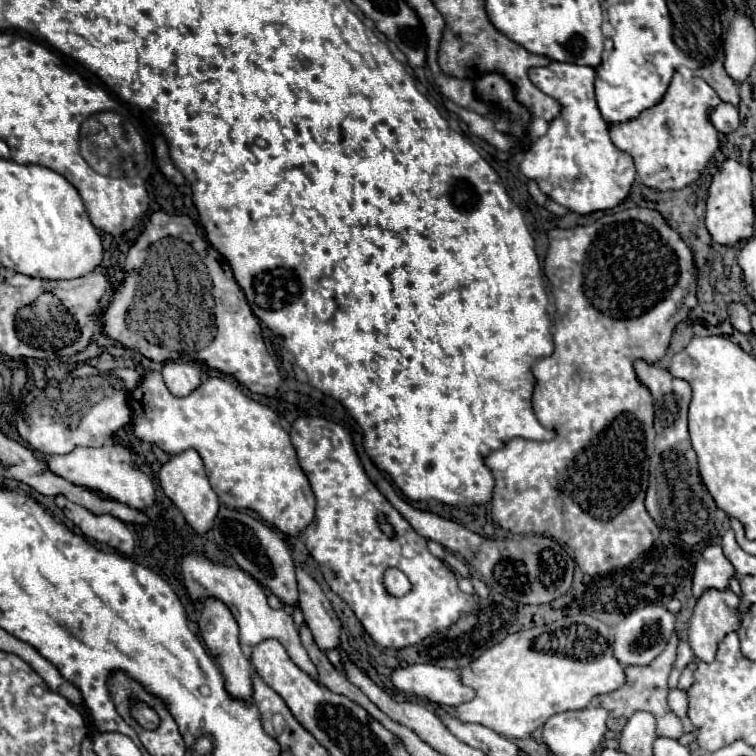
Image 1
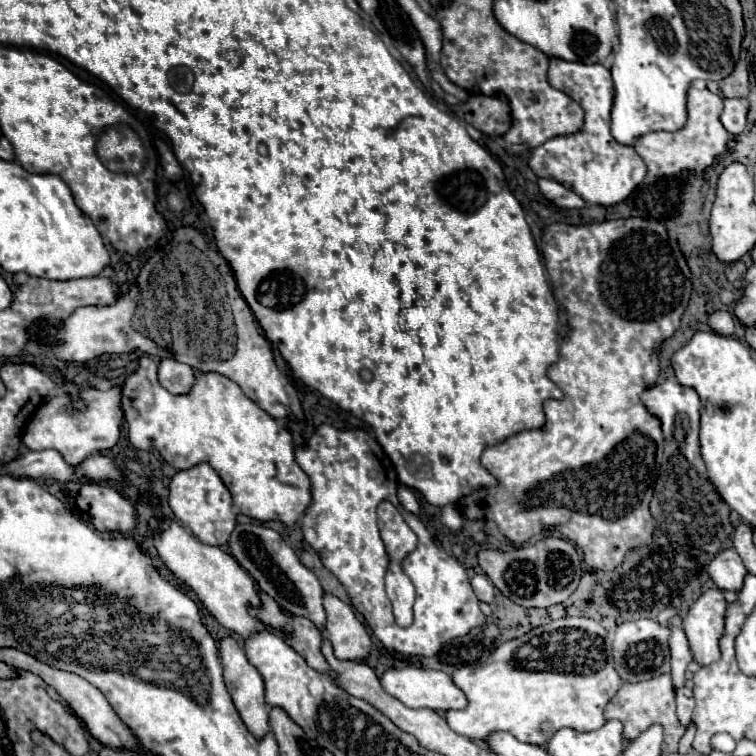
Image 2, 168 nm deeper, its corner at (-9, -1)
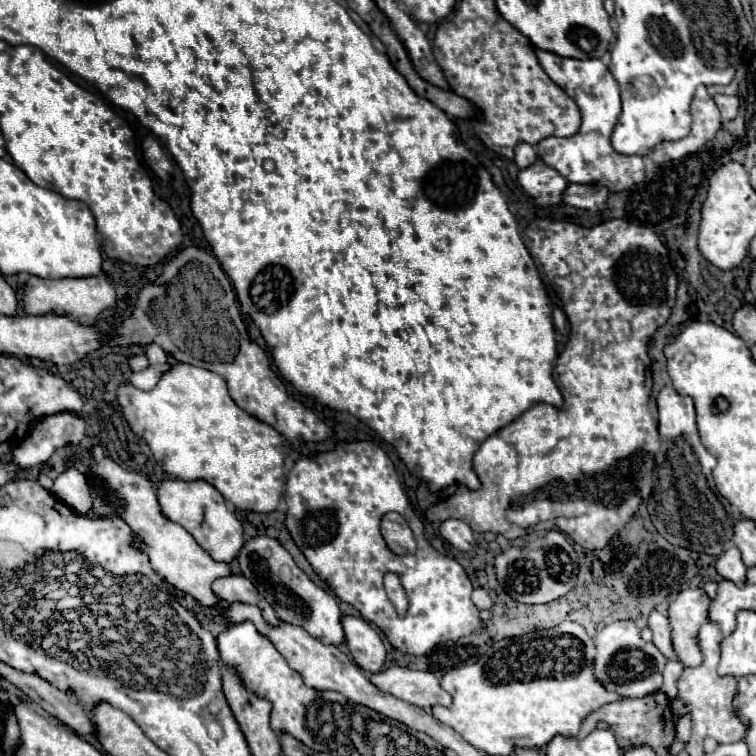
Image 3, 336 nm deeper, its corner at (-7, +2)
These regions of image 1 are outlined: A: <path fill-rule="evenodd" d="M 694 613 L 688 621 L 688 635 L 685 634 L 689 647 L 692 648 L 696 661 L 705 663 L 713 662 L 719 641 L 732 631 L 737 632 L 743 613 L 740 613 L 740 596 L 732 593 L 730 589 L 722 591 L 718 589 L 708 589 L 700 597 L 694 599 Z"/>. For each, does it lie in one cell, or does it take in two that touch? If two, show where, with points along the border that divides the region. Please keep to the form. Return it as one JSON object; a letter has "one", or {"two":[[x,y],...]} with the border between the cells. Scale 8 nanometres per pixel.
{"A":"one"}

